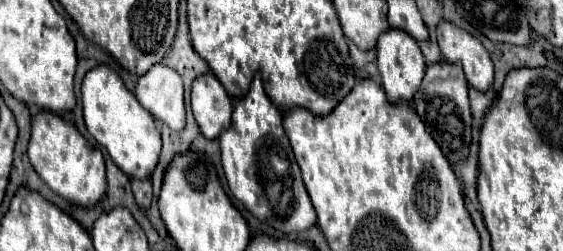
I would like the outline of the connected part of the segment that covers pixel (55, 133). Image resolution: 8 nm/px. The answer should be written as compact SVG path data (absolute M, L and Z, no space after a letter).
M40 111L32 117L32 137L28 143L28 157L44 183L60 197L92 207L106 193L106 171L100 149L88 145L80 131L52 111Z

